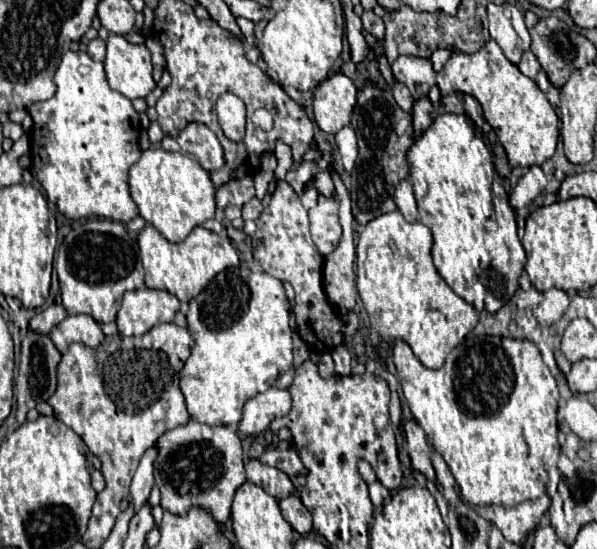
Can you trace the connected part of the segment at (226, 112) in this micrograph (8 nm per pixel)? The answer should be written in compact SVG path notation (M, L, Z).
M220 95L216 101L216 115L224 135L233 142L240 142L245 136L246 107L236 95Z

